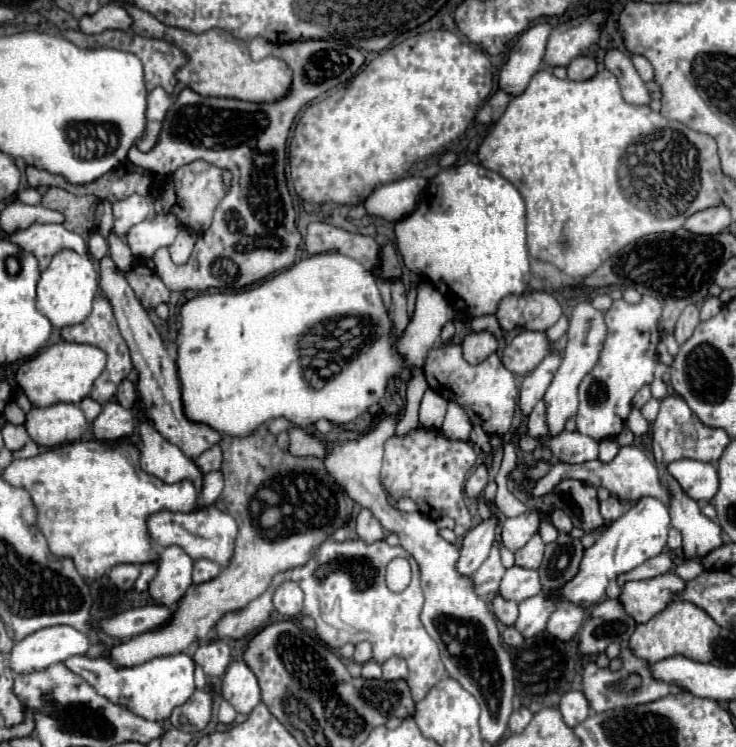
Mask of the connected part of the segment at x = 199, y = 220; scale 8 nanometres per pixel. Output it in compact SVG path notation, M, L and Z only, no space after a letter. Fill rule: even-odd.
M194 160L190 164L180 166L166 184L166 192L156 200L156 210L164 214L176 214L184 226L190 226L194 232L202 234L210 222L212 222L212 212L220 204L220 200L226 196L226 186L222 182L220 168L206 162L206 160Z

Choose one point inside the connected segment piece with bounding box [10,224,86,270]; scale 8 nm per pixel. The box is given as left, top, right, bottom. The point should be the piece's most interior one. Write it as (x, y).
(43, 240)

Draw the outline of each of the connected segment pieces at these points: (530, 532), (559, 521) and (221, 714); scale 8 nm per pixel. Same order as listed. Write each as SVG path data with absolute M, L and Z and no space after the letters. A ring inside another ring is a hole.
M526 512L516 518L506 518L502 522L502 544L512 552L520 550L538 532L540 520L540 512Z
M556 510L556 512L550 516L550 520L552 520L552 524L556 526L556 530L558 530L560 534L570 534L570 530L574 528L570 516L568 516L566 512L562 512L562 510Z
M222 700L218 706L218 720L228 724L228 722L234 722L234 718L236 718L236 710L226 700Z

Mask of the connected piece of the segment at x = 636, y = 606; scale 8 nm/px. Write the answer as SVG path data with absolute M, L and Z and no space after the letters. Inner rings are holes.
M674 572L650 580L630 580L622 586L618 602L636 622L646 622L654 614L662 612L668 602L672 602L672 598L684 590L684 586L686 582Z

